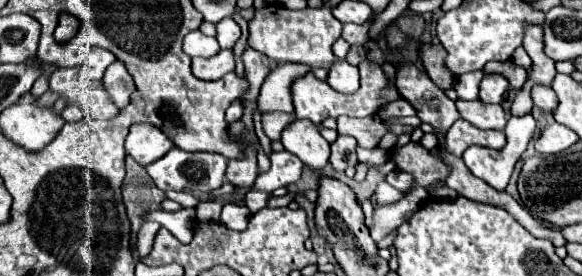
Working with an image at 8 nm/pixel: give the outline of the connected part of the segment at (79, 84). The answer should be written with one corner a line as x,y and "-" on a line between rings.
57,67
57,73
51,75
51,91
61,93
69,103
81,105
83,113
91,119
111,119
119,111
105,91
103,81
81,79
79,67

